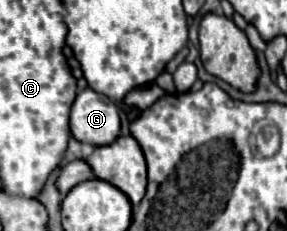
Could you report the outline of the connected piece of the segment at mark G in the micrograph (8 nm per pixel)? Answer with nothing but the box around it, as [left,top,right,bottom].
[71,88,121,146]

